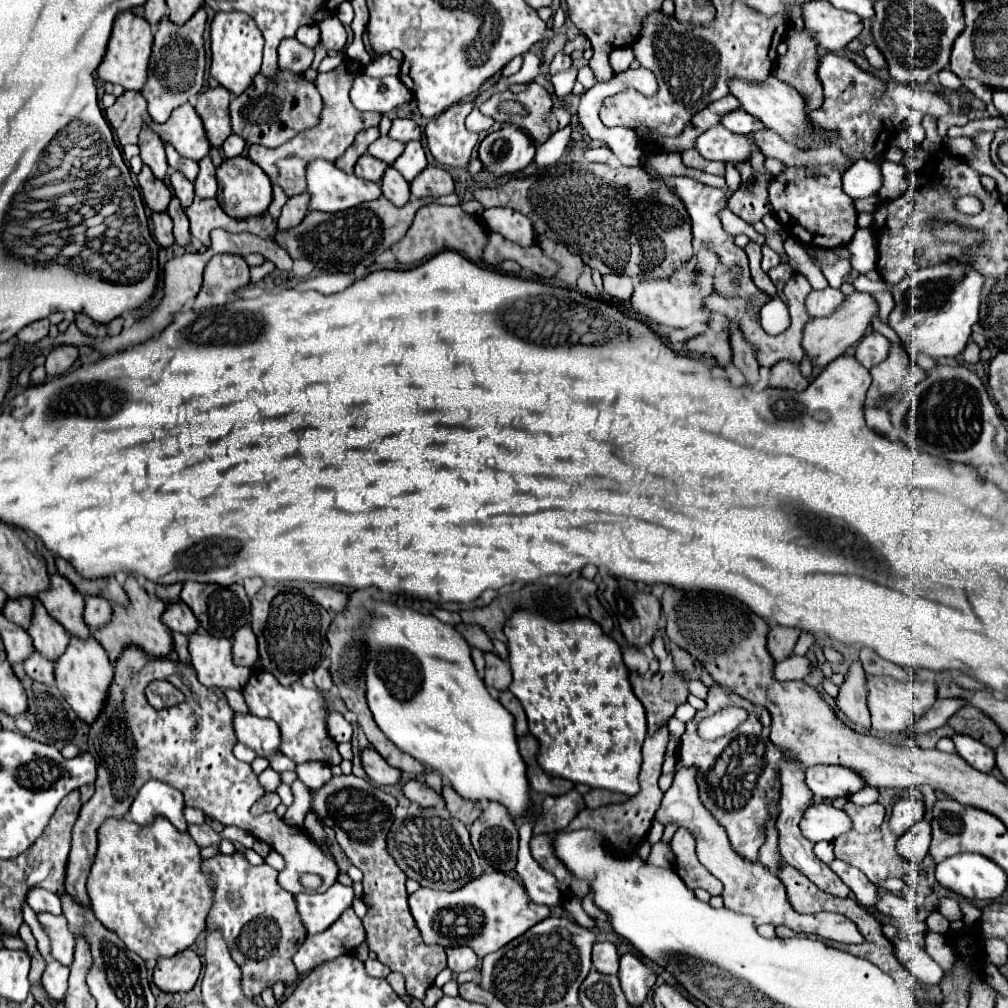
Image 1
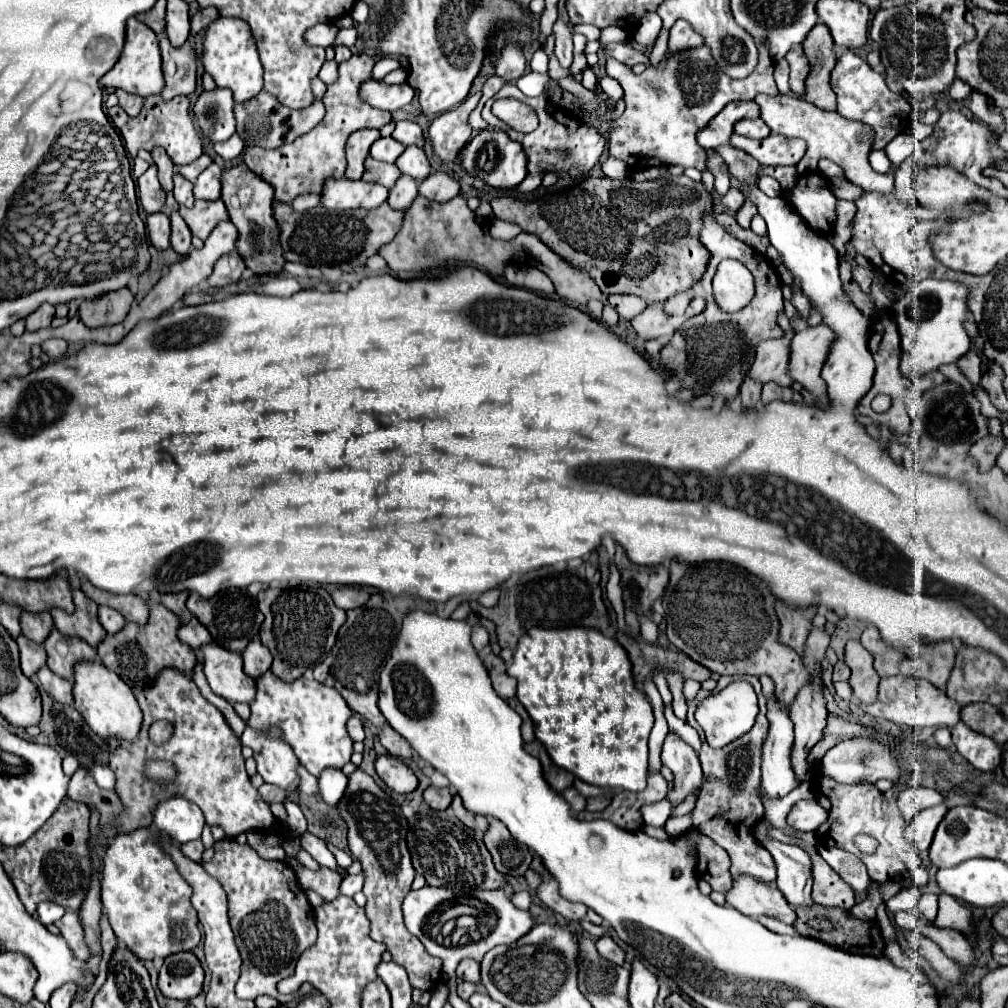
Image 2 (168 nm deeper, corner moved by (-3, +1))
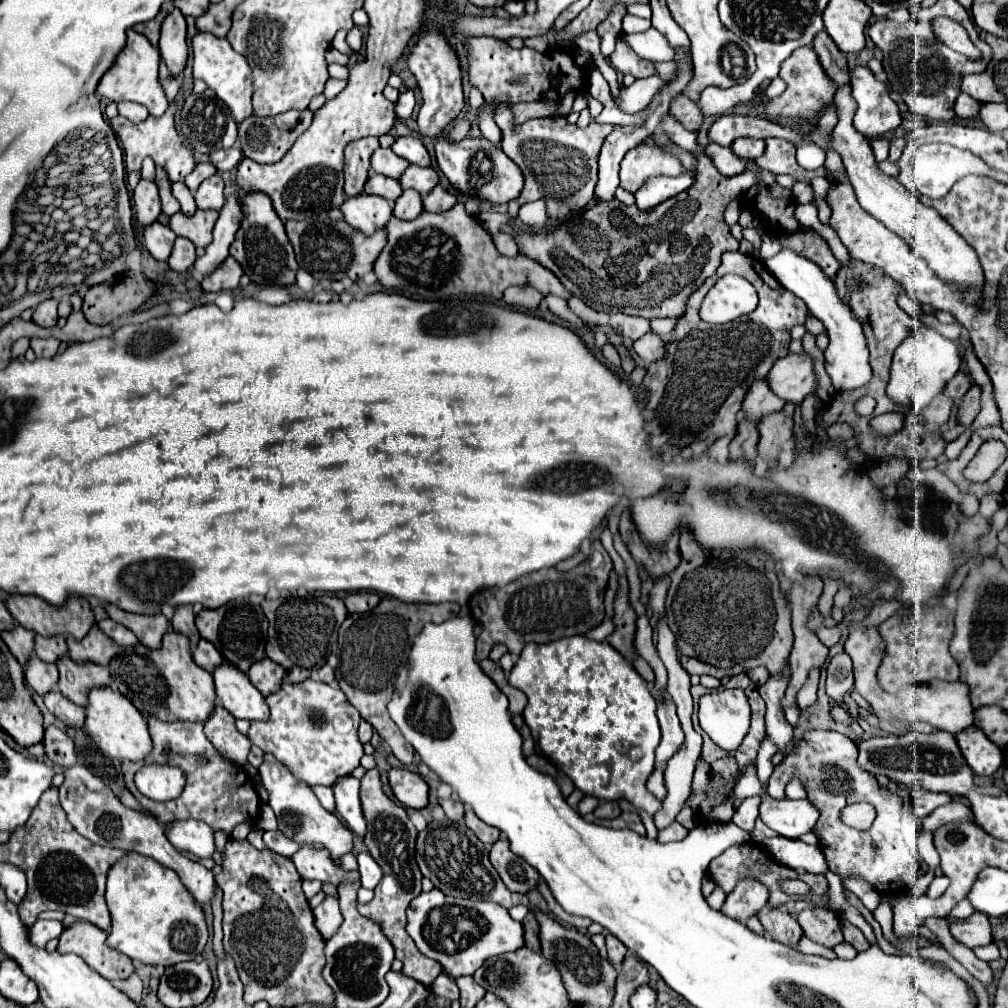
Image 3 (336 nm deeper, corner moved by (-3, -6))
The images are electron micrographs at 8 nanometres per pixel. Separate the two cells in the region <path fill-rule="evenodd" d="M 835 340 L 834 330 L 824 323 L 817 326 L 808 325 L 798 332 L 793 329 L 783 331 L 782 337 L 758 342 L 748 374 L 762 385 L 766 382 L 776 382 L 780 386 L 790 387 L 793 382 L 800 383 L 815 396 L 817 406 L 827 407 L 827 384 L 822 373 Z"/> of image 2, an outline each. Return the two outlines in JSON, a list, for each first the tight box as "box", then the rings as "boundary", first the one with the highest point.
[{"box":[790,323,835,407],"boundary":[[[821,323],[795,332],[790,346],[790,376],[815,396],[819,407],[827,407],[828,403],[827,384],[822,373],[835,340],[834,330]]]},{"box":[749,330,795,387],"boundary":[[[795,330],[783,331],[783,336],[758,342],[749,376],[762,385],[776,382],[783,387],[790,387],[794,382],[789,373],[790,346]]]}]

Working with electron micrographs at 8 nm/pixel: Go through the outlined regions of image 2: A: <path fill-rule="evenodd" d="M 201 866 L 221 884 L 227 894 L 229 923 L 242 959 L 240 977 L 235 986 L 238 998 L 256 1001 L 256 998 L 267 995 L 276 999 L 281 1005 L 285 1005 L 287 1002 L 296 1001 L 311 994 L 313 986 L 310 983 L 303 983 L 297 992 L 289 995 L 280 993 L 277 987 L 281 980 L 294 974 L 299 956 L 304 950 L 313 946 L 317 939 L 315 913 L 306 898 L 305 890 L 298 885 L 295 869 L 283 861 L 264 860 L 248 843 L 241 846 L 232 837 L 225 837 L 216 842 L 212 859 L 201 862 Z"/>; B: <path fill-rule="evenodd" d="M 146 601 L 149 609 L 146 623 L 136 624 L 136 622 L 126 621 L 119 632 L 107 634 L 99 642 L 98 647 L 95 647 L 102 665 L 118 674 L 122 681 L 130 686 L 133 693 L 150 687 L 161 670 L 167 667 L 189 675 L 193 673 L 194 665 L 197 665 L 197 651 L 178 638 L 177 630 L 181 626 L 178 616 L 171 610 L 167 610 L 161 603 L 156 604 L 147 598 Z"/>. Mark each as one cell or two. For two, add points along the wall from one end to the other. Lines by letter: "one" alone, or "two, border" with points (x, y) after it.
A: one
B: one

